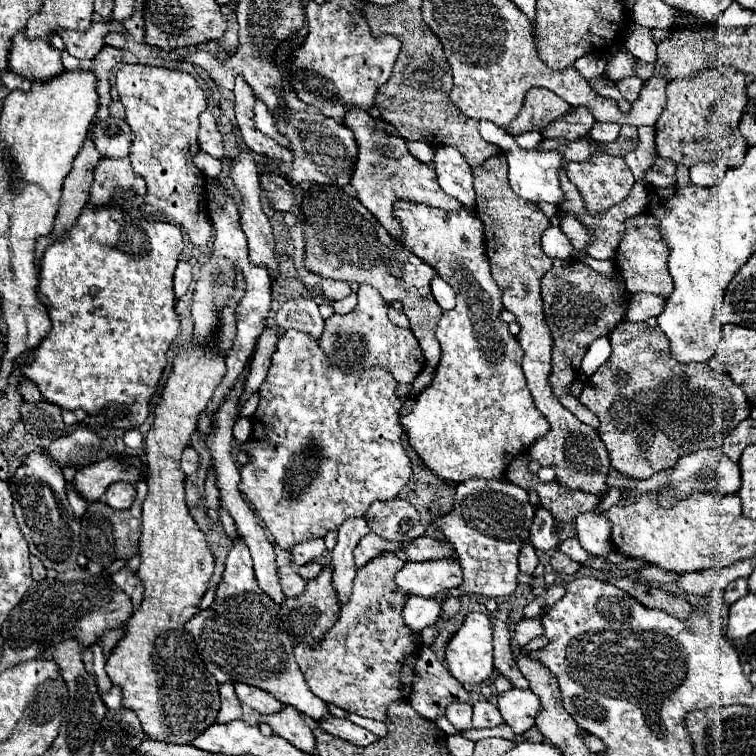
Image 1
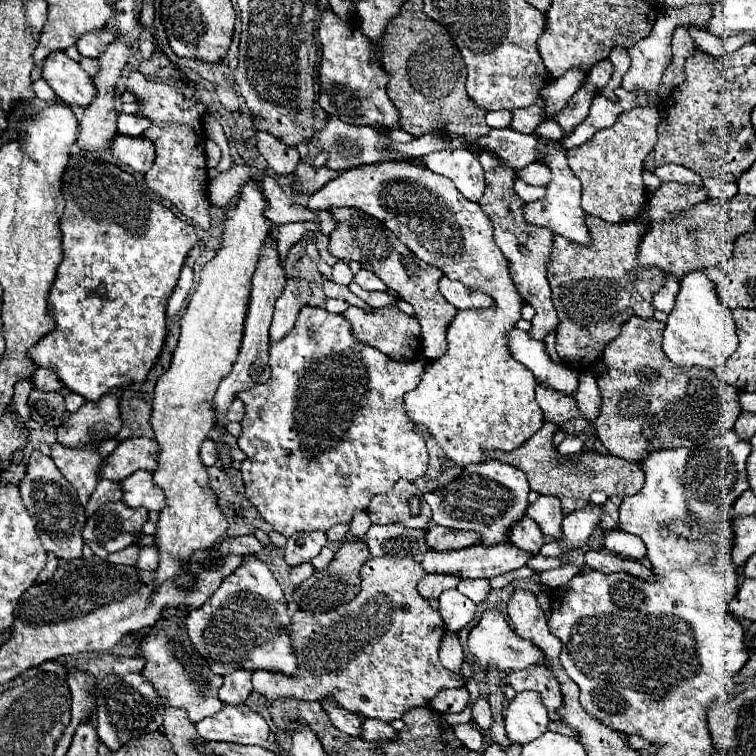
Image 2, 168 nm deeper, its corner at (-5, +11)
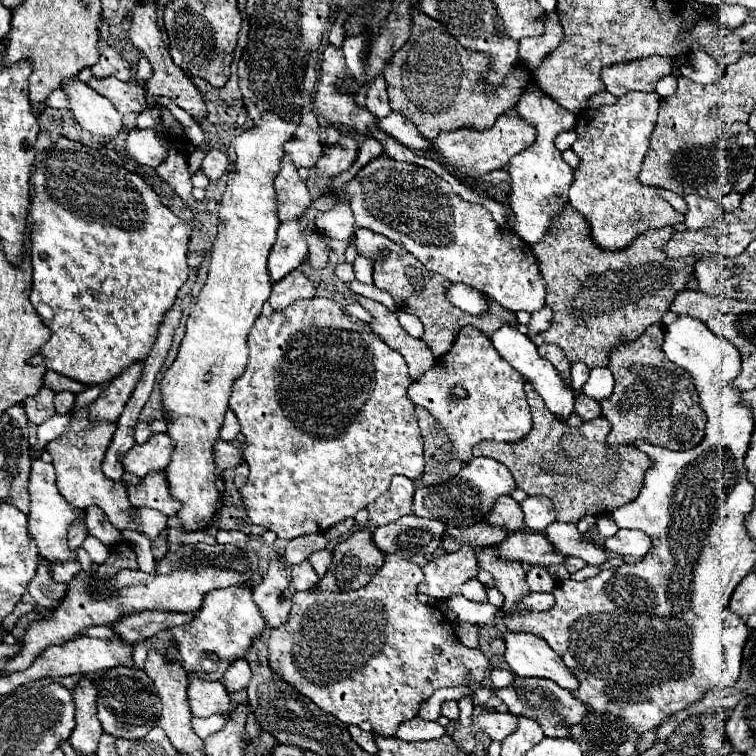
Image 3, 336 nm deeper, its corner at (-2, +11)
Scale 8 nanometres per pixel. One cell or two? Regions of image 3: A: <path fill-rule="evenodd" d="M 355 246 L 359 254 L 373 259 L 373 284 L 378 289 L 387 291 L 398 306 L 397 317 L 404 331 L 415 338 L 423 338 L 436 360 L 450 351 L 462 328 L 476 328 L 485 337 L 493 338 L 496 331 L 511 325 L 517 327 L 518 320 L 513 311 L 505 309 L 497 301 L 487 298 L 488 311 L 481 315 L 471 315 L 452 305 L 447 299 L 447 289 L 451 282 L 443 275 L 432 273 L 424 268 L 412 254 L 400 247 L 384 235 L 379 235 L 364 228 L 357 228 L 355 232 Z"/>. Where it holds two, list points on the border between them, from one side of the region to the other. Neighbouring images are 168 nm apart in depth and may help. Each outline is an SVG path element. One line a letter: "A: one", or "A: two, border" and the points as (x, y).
A: two, border (399, 310), (409, 312), (420, 321), (423, 337)

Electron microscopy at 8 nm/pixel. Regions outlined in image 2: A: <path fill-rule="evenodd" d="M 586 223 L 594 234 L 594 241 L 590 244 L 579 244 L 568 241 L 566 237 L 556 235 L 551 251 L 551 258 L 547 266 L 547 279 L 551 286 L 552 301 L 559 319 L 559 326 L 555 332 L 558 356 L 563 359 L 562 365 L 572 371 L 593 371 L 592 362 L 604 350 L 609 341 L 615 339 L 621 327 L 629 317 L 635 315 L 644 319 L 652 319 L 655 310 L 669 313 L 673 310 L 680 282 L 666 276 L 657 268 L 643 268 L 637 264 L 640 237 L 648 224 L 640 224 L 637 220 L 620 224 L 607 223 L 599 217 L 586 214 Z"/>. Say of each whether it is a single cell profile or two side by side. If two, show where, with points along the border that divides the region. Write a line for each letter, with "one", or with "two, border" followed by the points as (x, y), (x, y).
A: two, border (666, 276), (665, 282), (650, 299), (650, 304), (655, 309)

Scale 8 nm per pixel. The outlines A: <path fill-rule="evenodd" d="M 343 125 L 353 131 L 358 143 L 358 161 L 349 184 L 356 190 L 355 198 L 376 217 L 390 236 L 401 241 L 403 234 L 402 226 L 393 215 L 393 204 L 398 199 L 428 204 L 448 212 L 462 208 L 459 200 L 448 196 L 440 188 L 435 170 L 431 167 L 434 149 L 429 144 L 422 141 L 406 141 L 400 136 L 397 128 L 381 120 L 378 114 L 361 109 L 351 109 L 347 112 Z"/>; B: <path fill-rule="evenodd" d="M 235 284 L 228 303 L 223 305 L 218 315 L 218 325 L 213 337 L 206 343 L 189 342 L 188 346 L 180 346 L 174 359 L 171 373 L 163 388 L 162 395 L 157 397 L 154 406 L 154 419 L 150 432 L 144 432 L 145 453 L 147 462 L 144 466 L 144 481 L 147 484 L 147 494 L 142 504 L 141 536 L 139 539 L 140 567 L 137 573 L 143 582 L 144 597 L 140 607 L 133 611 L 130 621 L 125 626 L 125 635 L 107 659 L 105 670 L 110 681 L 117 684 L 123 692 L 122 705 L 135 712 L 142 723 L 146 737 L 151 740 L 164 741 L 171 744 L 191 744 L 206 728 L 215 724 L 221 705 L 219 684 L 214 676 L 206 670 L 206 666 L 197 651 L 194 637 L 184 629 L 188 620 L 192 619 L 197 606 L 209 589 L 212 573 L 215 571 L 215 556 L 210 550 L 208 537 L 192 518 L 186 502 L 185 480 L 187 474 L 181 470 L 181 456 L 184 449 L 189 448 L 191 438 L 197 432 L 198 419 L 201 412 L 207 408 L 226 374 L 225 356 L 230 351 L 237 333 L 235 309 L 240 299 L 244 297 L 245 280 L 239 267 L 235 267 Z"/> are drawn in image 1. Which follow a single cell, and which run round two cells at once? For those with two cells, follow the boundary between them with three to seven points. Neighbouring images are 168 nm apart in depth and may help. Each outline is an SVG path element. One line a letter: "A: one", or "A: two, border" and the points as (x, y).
A: two, border (407, 141), (407, 149), (415, 157), (430, 166)
B: one

